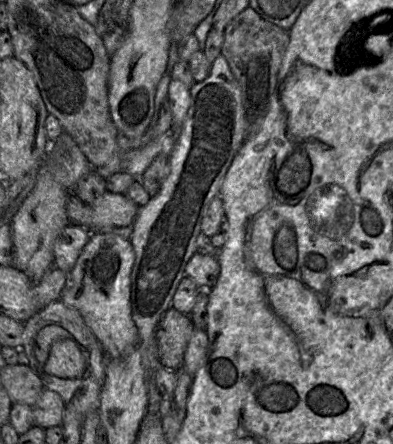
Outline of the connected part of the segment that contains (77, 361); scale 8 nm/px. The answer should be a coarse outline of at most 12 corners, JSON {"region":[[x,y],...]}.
{"region":[[74,339],[52,344],[46,373],[82,379],[87,360]]}

